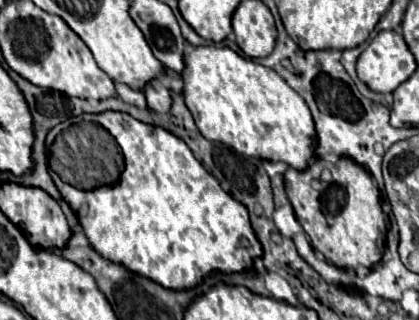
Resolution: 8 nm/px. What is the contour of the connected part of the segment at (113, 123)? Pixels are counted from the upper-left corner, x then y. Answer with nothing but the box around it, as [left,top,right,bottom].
[52,112,264,290]

